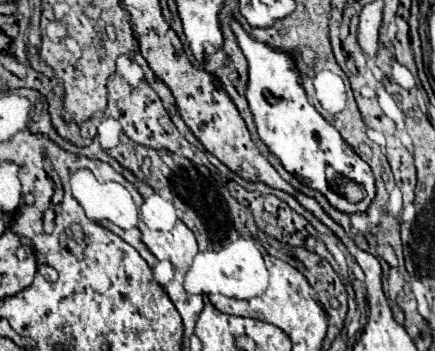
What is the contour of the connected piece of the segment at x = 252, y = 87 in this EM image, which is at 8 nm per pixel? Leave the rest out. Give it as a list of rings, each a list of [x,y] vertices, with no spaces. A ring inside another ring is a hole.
[[[233,18],[231,20],[233,34],[237,38],[239,48],[243,50],[249,62],[249,82],[247,82],[247,102],[253,112],[253,120],[259,132],[259,138],[269,146],[269,150],[281,160],[287,172],[303,180],[307,186],[321,190],[327,200],[341,212],[365,212],[369,202],[375,196],[375,180],[367,162],[363,162],[353,148],[341,138],[341,134],[307,102],[307,94],[301,86],[301,74],[295,60],[295,54],[277,50],[267,42],[259,42],[251,38],[243,26]],[[325,164],[331,164],[337,174],[365,188],[367,196],[361,202],[349,202],[343,194],[339,194],[325,180]]]

